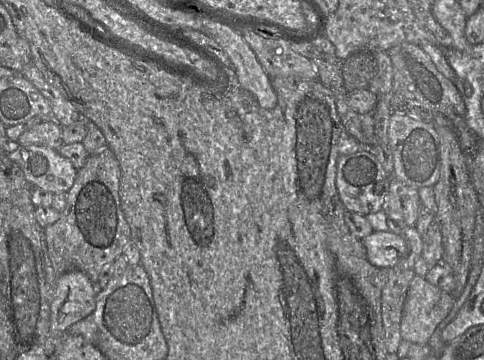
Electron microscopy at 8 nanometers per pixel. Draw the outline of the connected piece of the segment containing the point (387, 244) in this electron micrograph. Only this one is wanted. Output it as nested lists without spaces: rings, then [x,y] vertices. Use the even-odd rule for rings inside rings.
[[[373,231],[361,240],[367,254],[367,260],[379,268],[395,266],[407,253],[405,240],[390,231]]]

